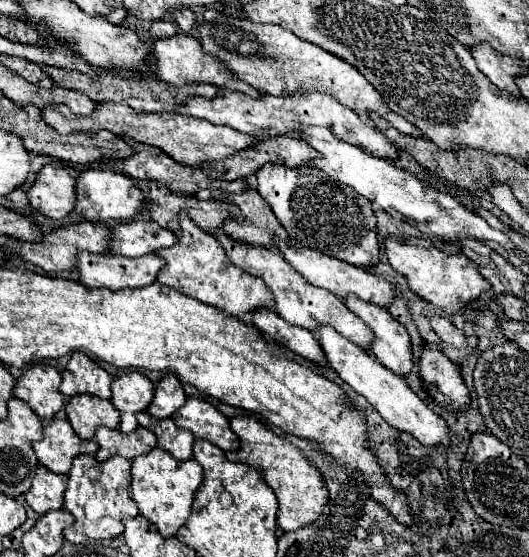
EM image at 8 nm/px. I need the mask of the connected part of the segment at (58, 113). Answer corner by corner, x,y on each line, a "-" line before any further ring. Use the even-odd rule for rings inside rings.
97,103
97,109
89,117
77,117
73,111
65,105
55,105
49,109
41,111
41,117
49,121
51,127
55,127
59,133
75,133
75,131
85,131
85,133
95,133
101,129
113,131
117,135
127,135
135,141
159,147
163,153
167,153
171,159
175,159
181,165
193,165
199,167
203,161
213,161
213,159
225,159
253,143
257,143
255,137
237,133
235,129
213,125
211,121
181,115
181,113
137,113
129,105
119,105
119,103

